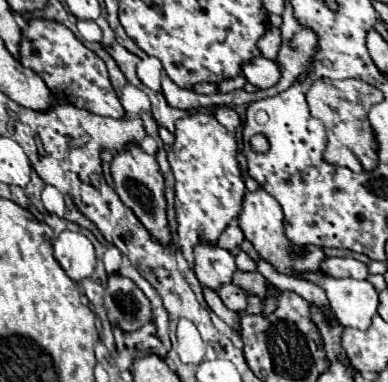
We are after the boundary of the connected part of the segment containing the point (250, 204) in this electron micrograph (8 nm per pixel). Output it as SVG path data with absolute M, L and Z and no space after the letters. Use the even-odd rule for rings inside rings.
M262 187L256 189L254 193L246 193L244 209L238 217L238 225L244 231L244 237L260 253L260 257L270 261L280 273L292 275L294 271L318 271L320 269L320 261L324 259L324 251L316 245L308 245L308 247L302 247L302 251L298 255L294 253L294 243L284 233L284 215L282 215L280 203L272 195L268 195Z

